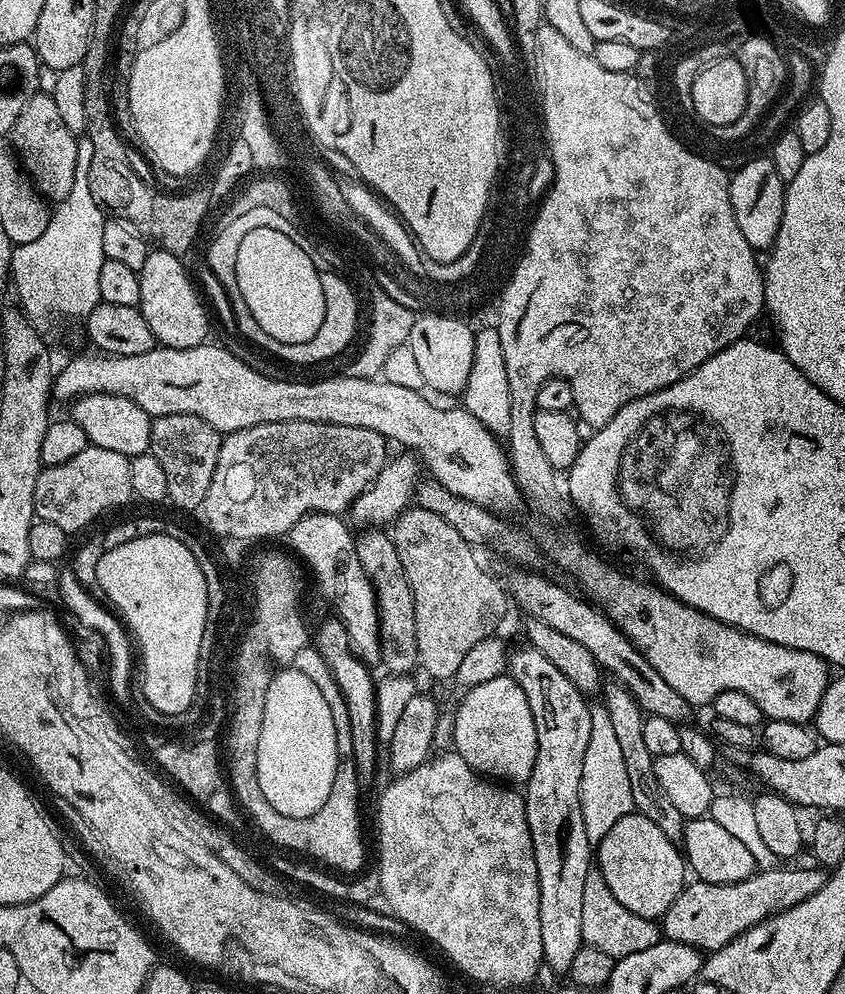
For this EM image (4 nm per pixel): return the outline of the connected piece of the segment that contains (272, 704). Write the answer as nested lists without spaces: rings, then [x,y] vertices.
[[[291,666],[281,668],[273,676],[269,688],[266,690],[266,704],[262,714],[262,734],[258,734],[258,787],[262,789],[262,795],[266,797],[266,802],[270,802],[270,806],[274,806],[274,810],[278,810],[278,814],[282,814],[286,818],[301,820],[307,816],[313,816],[318,810],[322,810],[322,802],[326,802],[326,798],[330,798],[330,790],[336,781],[336,767],[339,761],[334,714],[331,713],[330,706],[326,704],[326,698],[322,698],[322,690],[318,690],[318,686],[314,686],[314,682],[310,682],[310,678],[306,678],[306,674],[299,672],[297,668]]]

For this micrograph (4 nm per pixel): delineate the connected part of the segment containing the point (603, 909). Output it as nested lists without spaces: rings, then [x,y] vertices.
[[[593,868],[587,872],[582,897],[582,936],[587,947],[596,948],[617,960],[656,944],[660,939],[660,928],[655,921],[646,920],[622,906],[614,898],[599,869]]]

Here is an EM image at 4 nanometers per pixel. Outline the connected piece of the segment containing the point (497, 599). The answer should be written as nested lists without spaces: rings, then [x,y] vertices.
[[[410,506],[391,525],[390,535],[394,546],[398,546],[398,559],[406,570],[410,594],[414,594],[414,630],[418,630],[419,667],[430,674],[433,681],[451,681],[468,651],[482,642],[482,638],[493,635],[496,627],[503,622],[504,615],[510,609],[509,593],[505,589],[503,592],[499,582],[490,573],[484,572],[476,557],[477,549],[464,541],[458,530],[438,514]]]

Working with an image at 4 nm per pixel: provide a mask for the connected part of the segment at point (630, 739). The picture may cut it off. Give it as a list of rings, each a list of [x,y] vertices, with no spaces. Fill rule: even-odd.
[[[612,684],[603,691],[602,703],[604,709],[613,723],[613,729],[617,734],[617,741],[621,744],[622,758],[625,760],[626,774],[629,775],[630,790],[633,809],[641,816],[654,822],[659,830],[672,841],[681,843],[684,839],[684,816],[675,809],[674,804],[665,796],[664,791],[658,786],[657,776],[653,772],[655,757],[646,748],[646,742],[642,733],[644,713],[631,694],[620,685]]]

